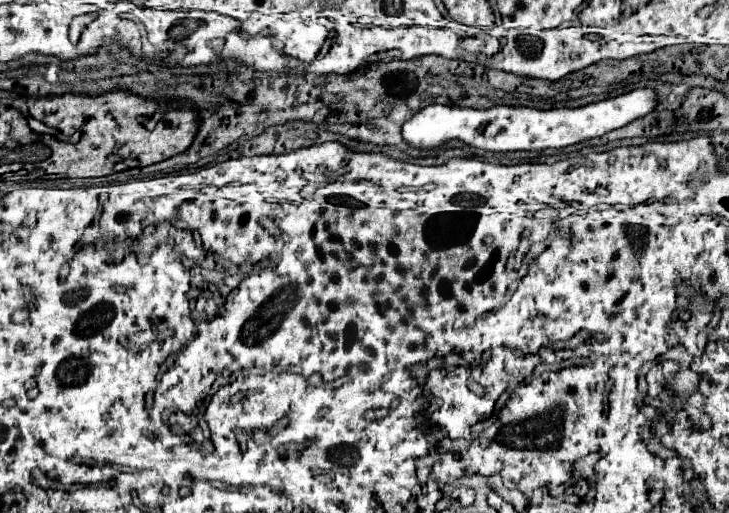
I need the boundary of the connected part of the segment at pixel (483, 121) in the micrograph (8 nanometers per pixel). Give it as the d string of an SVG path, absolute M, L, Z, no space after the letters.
M653 88L631 90L617 98L585 104L579 108L553 108L553 110L537 110L527 106L501 106L501 104L489 110L475 110L475 108L431 104L419 110L413 118L409 118L403 124L403 140L415 148L435 148L447 140L457 138L469 146L491 150L491 152L563 148L563 146L599 138L605 132L623 128L631 124L633 120L653 112L657 104L659 104L659 98Z

